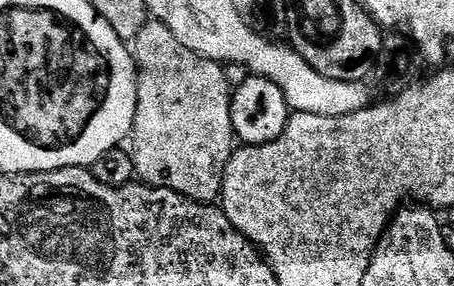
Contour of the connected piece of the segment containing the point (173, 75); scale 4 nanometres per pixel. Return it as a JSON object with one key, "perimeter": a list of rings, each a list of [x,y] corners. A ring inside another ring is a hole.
{"perimeter":[[[154,19],[148,20],[139,38],[133,43],[133,56],[139,71],[137,115],[133,130],[133,160],[138,180],[152,185],[152,190],[177,193],[188,201],[211,203],[223,192],[223,176],[237,149],[237,138],[231,118],[233,85],[227,82],[228,70],[218,61],[207,61],[188,49]]]}

